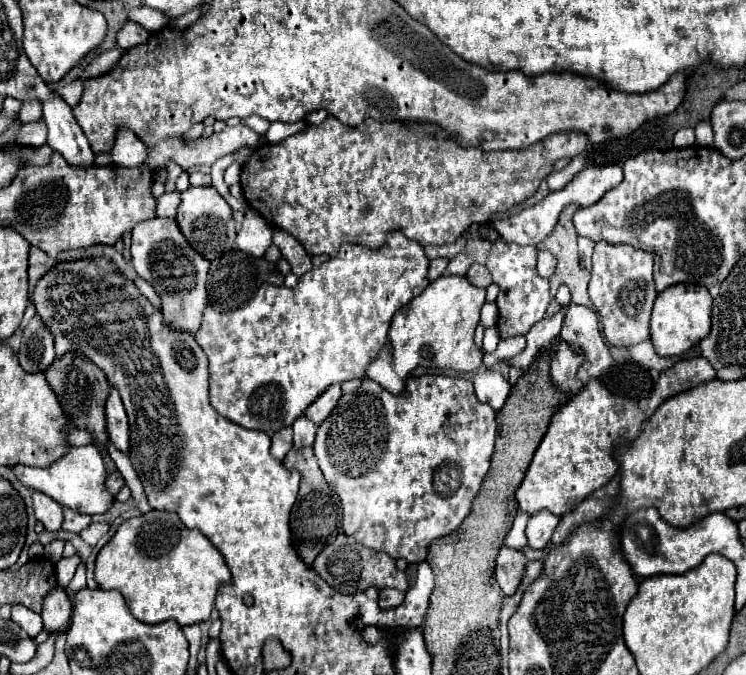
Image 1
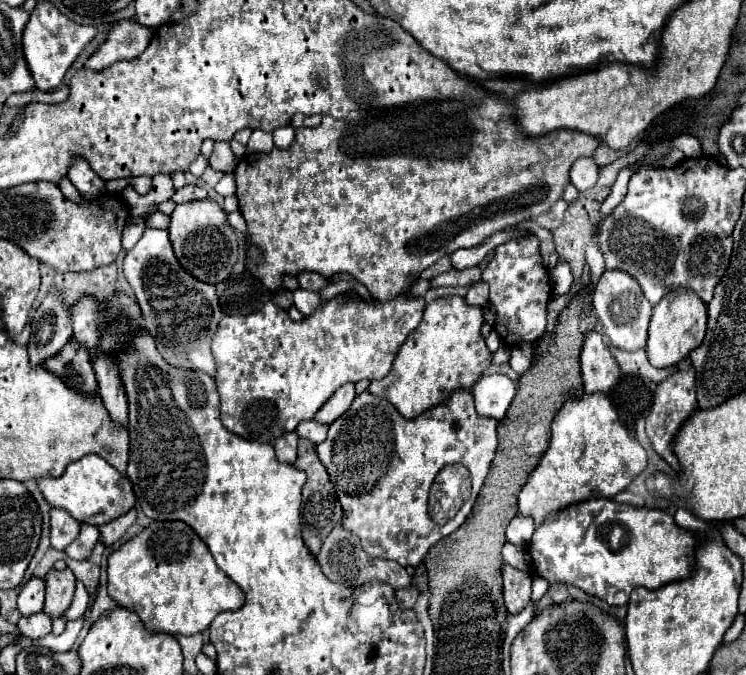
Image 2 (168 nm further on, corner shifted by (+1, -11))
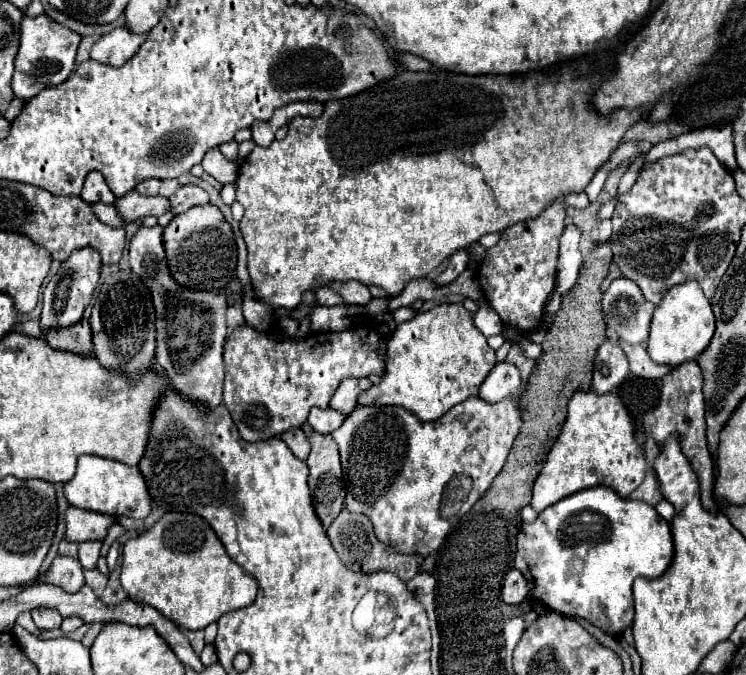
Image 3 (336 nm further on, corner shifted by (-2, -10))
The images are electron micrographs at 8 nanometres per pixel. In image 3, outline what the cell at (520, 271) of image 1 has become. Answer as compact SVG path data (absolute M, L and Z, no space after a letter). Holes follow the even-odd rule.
M562 201L552 203L536 219L528 219L508 227L496 247L488 249L486 261L480 269L478 281L484 297L496 309L502 323L532 333L540 327L544 317L544 305L554 291L558 239L566 227L566 205Z

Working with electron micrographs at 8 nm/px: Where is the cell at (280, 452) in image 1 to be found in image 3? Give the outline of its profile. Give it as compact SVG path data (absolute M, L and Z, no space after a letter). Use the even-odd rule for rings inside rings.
M288 429L284 435L282 435L282 441L288 445L288 449L300 459L300 461L306 461L308 453L310 453L310 443L306 439L306 435L302 433L302 429Z

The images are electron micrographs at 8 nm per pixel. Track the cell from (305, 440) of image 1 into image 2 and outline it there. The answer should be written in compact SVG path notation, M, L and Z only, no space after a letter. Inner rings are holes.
M305 420L305 422L301 422L301 424L297 426L297 434L299 434L301 438L311 440L313 444L323 442L325 436L327 436L327 430L329 430L329 426L327 426L327 424L321 424L321 422L317 422L317 420Z

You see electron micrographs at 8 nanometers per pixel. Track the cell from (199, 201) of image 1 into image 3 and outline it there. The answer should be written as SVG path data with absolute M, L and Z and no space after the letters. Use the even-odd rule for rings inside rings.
M216 205L192 207L164 227L164 247L172 277L192 289L222 289L236 275L236 239L230 223Z

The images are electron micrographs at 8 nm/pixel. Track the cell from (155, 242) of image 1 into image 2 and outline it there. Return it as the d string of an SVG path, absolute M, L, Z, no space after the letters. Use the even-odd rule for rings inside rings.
M145 228L139 242L127 252L123 270L143 310L143 326L149 336L153 336L165 362L175 368L199 370L215 378L217 372L211 354L211 336L223 316L215 286L195 280L181 268L173 254L167 230Z

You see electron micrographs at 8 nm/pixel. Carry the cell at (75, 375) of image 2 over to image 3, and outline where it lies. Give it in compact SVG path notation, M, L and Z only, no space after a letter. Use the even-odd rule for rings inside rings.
M88 319L76 323L76 327L68 327L68 331L50 331L46 341L56 351L70 351L74 355L92 355L92 333Z

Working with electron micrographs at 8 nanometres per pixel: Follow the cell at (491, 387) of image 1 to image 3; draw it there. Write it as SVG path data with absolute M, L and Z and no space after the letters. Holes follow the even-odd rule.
M496 363L480 385L480 399L488 403L500 403L508 397L518 397L522 393L520 373L510 363Z

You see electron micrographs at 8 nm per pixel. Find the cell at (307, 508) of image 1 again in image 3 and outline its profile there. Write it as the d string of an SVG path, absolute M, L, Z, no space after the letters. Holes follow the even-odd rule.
M308 423L302 425L302 431L306 433L312 451L310 457L306 461L306 465L310 467L310 477L308 477L308 487L312 493L312 503L314 503L314 511L316 517L320 519L322 527L328 529L330 523L338 517L338 513L344 509L344 479L342 479L342 467L340 467L340 457L336 451L336 443L332 443L330 435L320 435L316 431L312 431L312 427L308 427Z

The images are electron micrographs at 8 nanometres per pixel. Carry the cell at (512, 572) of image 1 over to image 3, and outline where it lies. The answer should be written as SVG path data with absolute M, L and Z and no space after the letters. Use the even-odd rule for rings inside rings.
M510 569L502 585L502 599L508 605L520 605L528 597L528 593L530 593L530 587L524 575L518 569Z

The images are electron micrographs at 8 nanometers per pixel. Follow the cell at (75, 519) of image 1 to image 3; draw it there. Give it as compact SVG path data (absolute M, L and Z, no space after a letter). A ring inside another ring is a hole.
M82 541L78 545L78 559L84 569L94 569L100 557L100 541Z

